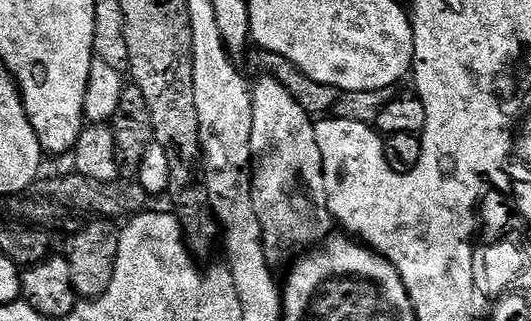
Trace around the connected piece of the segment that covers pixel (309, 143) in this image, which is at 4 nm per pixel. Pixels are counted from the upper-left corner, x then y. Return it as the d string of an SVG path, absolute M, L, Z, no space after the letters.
M263 76L259 83L254 83L251 99L251 152L255 157L251 180L253 208L257 212L257 220L261 220L265 256L272 267L279 268L294 250L302 251L322 243L332 233L333 219L326 205L314 206L313 203L306 202L301 195L295 194L299 182L303 182L304 188L313 197L322 199L325 195L321 148L317 148L312 115L307 114L305 108L297 104L297 100L293 100L285 84L270 76Z

